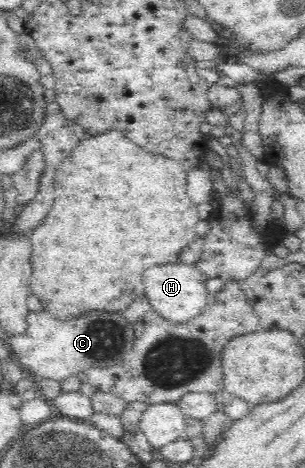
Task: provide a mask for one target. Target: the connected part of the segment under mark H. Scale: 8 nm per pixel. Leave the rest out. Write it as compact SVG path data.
M181 263L155 266L155 268L149 268L143 278L145 278L145 294L151 308L169 322L175 324L189 322L206 309L209 295L205 286L207 278L195 265Z

